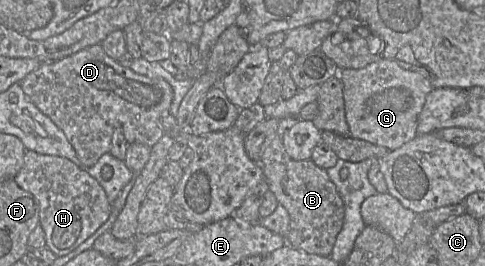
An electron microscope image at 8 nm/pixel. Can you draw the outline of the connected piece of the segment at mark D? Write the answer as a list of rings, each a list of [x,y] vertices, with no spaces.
[[[100,44],[82,49],[55,62],[42,63],[42,65],[38,69],[29,73],[19,83],[28,99],[64,132],[68,141],[76,151],[78,158],[86,167],[91,167],[95,165],[102,155],[110,152],[113,131],[114,128],[119,125],[121,125],[125,139],[129,144],[141,143],[152,148],[164,134],[160,119],[162,115],[165,115],[169,112],[174,95],[172,86],[166,80],[162,78],[150,78],[144,75],[140,75],[132,71],[129,67],[121,66],[118,61],[112,59],[105,53]]]

